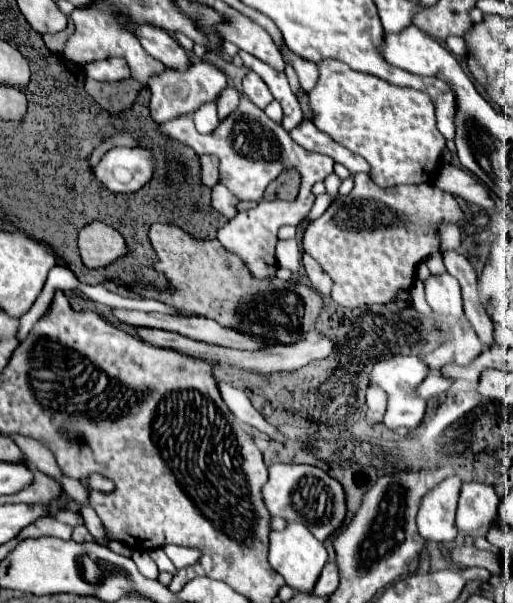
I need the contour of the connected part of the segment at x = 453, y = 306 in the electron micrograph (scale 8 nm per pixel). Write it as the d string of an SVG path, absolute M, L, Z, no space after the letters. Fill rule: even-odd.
M431 274L429 280L425 282L425 294L427 294L429 306L437 314L447 314L447 316L463 314L461 288L451 274L441 274L441 276Z

